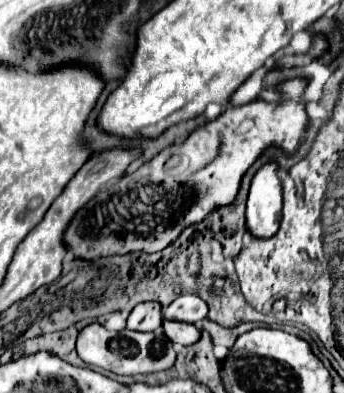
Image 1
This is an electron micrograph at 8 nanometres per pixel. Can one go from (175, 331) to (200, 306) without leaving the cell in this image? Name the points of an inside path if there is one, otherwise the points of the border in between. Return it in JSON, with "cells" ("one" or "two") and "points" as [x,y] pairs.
{"cells":"two","points":[[162,319],[177,322],[186,322],[187,324],[195,325]]}

